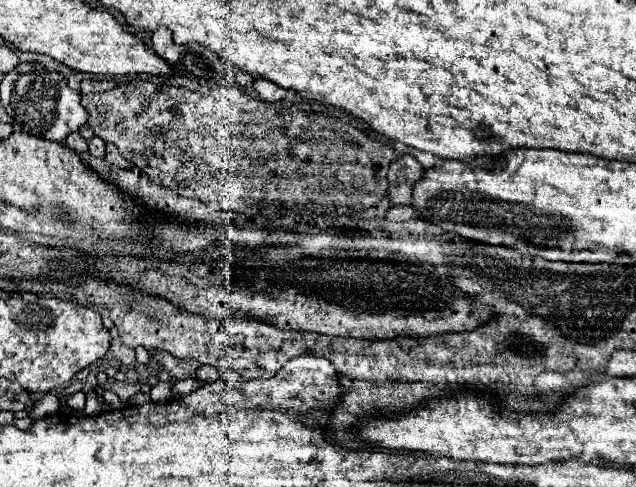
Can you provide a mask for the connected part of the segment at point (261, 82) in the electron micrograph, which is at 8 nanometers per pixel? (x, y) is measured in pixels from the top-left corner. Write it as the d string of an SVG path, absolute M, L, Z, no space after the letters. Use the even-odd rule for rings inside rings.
M256 78L256 80L254 80L254 88L256 88L256 92L260 94L260 98L262 98L262 100L268 100L268 102L282 100L284 94L286 94L284 88L280 88L278 84L274 84L274 82L266 80L266 78Z

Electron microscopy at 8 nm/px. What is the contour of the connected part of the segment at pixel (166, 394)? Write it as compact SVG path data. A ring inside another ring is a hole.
M158 382L158 384L150 390L152 402L168 402L170 396L172 396L172 392L170 392L170 384L168 384L168 382Z

